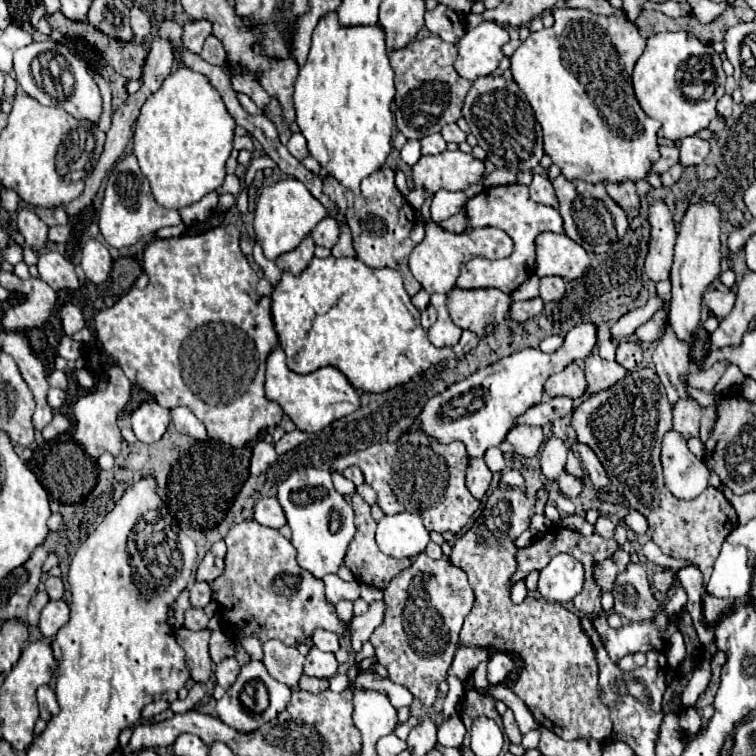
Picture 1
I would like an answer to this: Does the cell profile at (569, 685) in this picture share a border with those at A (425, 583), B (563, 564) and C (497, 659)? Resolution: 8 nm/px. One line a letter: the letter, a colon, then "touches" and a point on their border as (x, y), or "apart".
A: touches (472, 591)
B: touches (553, 601)
C: touches (502, 651)

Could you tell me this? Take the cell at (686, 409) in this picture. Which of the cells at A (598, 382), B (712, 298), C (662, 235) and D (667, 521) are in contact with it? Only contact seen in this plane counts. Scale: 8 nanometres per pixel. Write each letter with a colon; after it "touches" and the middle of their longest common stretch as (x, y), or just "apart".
A: apart
B: apart
C: apart
D: touches (672, 417)

